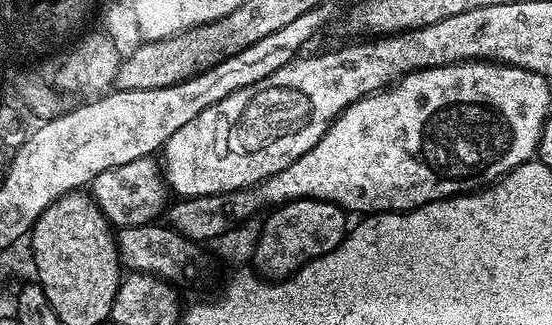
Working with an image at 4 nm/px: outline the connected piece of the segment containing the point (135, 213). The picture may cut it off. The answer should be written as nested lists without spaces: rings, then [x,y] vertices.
[[[153,156],[132,159],[132,163],[100,171],[100,175],[96,175],[94,181],[90,182],[88,192],[107,221],[114,227],[149,225],[157,222],[168,205],[166,179],[159,162]]]

